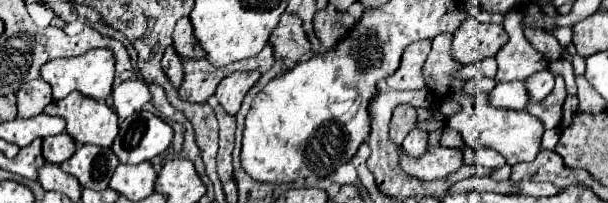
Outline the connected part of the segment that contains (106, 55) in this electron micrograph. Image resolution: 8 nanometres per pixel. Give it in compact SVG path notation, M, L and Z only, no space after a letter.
M97 48L91 52L85 52L83 56L73 56L73 58L59 58L59 60L49 60L41 68L41 78L51 84L53 88L53 98L65 98L73 90L83 92L85 96L91 96L95 100L107 100L111 94L113 78L115 78L115 56L109 48Z

